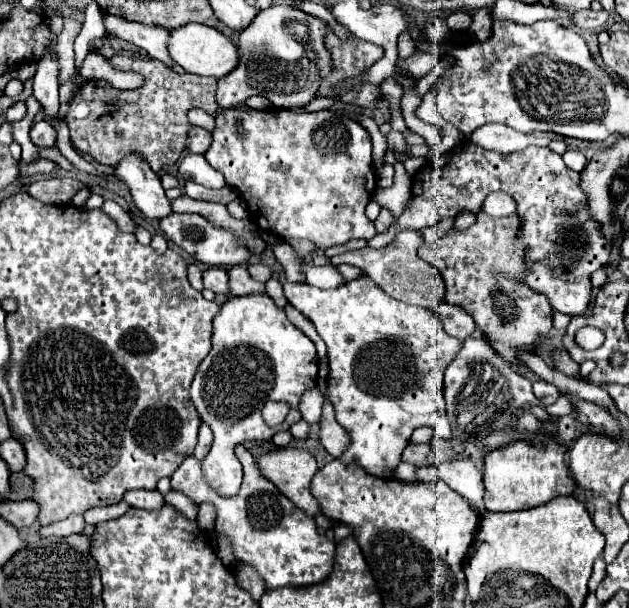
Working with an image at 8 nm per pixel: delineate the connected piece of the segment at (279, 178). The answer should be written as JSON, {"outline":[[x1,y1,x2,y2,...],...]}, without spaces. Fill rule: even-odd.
{"outline":[[225,109,215,117,217,129,205,159,223,173,227,185,239,191,247,203,249,219,261,229,281,239,307,239,315,243,317,251,335,245,345,245,351,239,371,239,377,231,373,221,365,215,365,205,377,189,377,177,371,169,371,137,351,117,341,111,293,113,287,109],[237,121,243,121,243,133,237,131]]}

